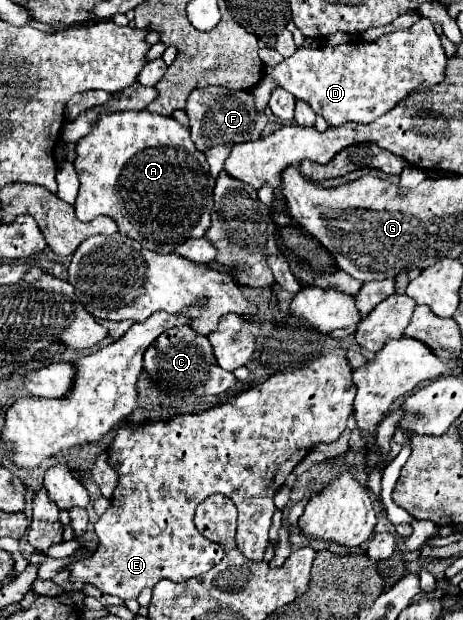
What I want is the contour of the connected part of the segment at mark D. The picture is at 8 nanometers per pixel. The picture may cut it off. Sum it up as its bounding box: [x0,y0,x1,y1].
[269,17,447,127]

